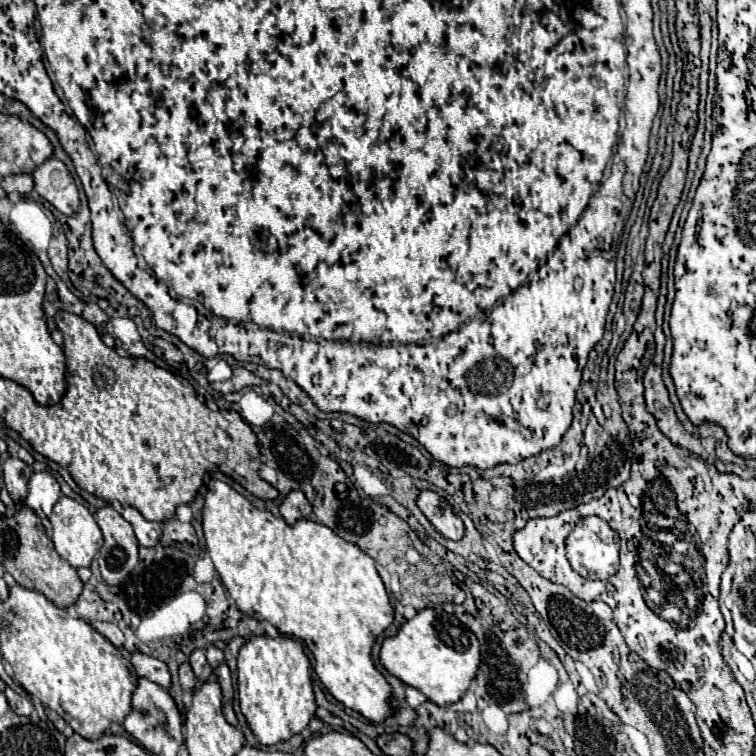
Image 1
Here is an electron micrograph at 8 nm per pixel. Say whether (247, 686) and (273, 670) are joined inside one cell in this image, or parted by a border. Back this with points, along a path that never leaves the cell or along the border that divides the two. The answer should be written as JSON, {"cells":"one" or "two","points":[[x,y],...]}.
{"cells":"one","points":[[271,682]]}

